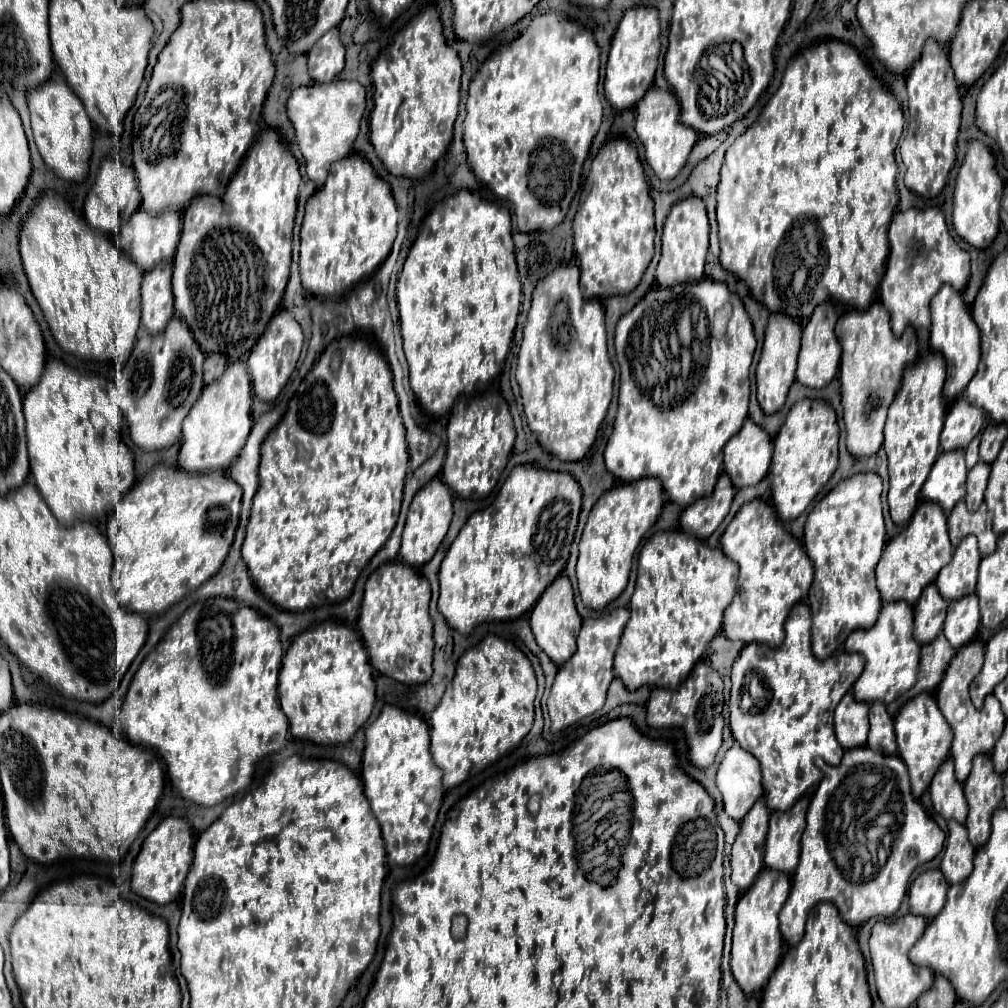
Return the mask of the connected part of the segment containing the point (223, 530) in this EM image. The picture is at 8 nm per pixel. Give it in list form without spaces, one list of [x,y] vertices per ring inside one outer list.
[[[163,464],[155,466],[139,484],[133,486],[131,492],[125,494],[125,498],[117,506],[115,516],[107,524],[107,538],[109,538],[109,544],[113,548],[113,556],[115,556],[113,586],[117,590],[117,602],[127,612],[135,612],[135,614],[143,614],[143,616],[159,616],[159,614],[165,614],[173,604],[177,604],[185,594],[189,594],[191,590],[199,588],[201,584],[205,584],[205,580],[213,578],[219,572],[221,564],[225,562],[225,556],[229,554],[229,548],[233,544],[235,528],[239,524],[239,510],[241,510],[241,488],[235,482],[231,482],[229,478],[225,478],[223,472],[209,472],[209,474],[201,476],[201,474],[189,474],[189,472],[173,468],[173,466],[163,466]]]

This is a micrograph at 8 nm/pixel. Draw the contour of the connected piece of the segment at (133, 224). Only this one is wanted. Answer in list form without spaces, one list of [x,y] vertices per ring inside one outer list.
[[[139,208],[129,222],[123,226],[119,234],[119,248],[131,256],[131,260],[139,266],[141,272],[149,272],[163,260],[173,260],[177,242],[181,236],[181,216],[177,212],[163,212],[161,216],[151,216],[143,208]]]

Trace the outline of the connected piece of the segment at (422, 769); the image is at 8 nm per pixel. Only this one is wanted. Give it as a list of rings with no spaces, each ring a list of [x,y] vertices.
[[[383,706],[379,718],[367,728],[361,780],[371,810],[381,824],[391,864],[413,866],[427,852],[431,830],[445,796],[441,778],[443,772],[433,764],[429,752],[427,724],[395,706]]]

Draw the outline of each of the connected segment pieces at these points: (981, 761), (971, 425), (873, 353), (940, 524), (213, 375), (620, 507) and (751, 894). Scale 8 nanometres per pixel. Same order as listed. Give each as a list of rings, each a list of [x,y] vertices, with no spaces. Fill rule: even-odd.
[[[987,754],[975,756],[973,770],[963,788],[969,802],[969,816],[965,822],[969,840],[975,848],[981,848],[989,840],[991,814],[1003,802],[1003,778],[993,770],[991,758]]]
[[[957,398],[949,406],[945,426],[941,432],[941,452],[953,452],[967,448],[969,442],[979,434],[983,424],[981,408],[969,404],[965,398]]]
[[[875,302],[865,312],[847,312],[835,326],[837,338],[841,340],[841,404],[845,410],[847,428],[847,450],[853,458],[867,458],[877,454],[883,444],[883,426],[887,420],[889,404],[893,402],[903,372],[917,360],[917,336],[909,326],[901,338],[895,338],[889,324],[887,310]],[[877,398],[877,402],[873,402]]]
[[[921,502],[909,526],[891,538],[883,550],[883,556],[877,564],[877,588],[881,592],[883,602],[905,600],[907,604],[915,604],[923,592],[923,588],[935,582],[937,572],[949,564],[953,554],[953,546],[947,536],[947,516],[933,502]]]
[[[207,354],[207,358],[205,358],[205,376],[203,376],[205,386],[211,384],[213,380],[219,380],[223,370],[225,370],[225,366],[227,366],[225,356],[221,356],[221,354]]]
[[[641,478],[631,484],[617,484],[605,492],[601,500],[597,500],[581,536],[577,562],[579,592],[587,608],[601,610],[621,596],[629,582],[633,554],[649,528],[657,522],[663,504],[663,486],[657,478]]]
[[[763,870],[757,876],[753,888],[749,888],[735,906],[735,930],[733,930],[733,950],[731,950],[731,970],[747,996],[755,996],[765,988],[769,976],[777,968],[783,950],[783,938],[779,932],[779,910],[789,896],[789,876],[783,872]]]

